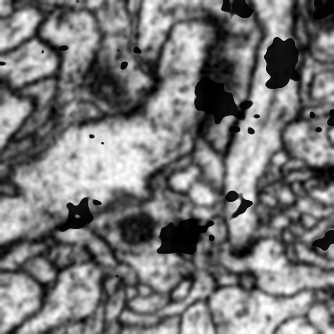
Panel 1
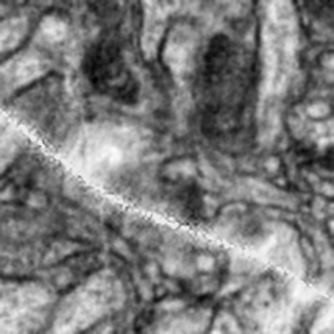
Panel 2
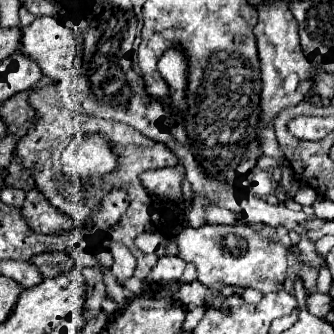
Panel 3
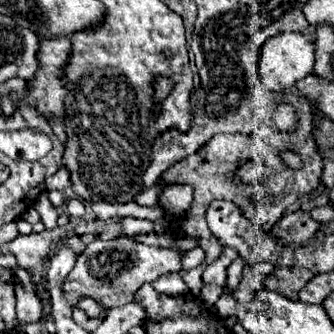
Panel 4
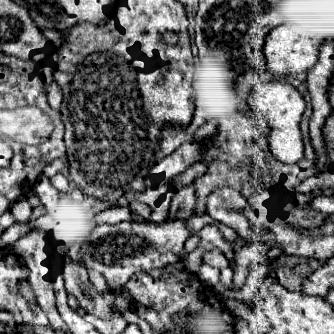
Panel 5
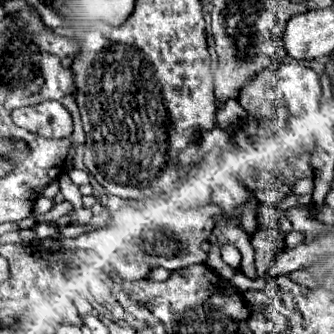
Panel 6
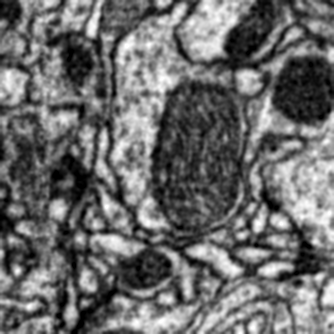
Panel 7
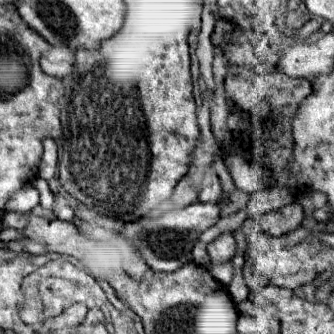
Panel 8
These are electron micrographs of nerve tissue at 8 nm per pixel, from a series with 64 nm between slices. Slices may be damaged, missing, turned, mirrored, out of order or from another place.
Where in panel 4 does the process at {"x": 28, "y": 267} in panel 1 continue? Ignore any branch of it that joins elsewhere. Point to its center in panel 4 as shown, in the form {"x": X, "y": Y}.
{"x": 315, "y": 293}

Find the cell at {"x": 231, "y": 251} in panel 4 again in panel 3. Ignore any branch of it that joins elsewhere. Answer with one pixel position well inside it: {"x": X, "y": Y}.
{"x": 124, "y": 264}

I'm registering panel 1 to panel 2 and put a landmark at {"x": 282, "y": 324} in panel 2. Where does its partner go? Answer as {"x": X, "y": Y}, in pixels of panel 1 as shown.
{"x": 250, "y": 333}

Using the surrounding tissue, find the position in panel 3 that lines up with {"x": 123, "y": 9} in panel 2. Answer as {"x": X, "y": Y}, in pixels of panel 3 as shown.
{"x": 124, "y": 17}

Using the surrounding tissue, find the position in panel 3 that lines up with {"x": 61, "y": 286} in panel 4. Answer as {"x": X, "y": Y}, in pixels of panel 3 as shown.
{"x": 274, "y": 268}

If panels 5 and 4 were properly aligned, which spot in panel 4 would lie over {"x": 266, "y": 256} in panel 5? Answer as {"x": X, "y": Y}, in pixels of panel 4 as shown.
{"x": 268, "y": 270}

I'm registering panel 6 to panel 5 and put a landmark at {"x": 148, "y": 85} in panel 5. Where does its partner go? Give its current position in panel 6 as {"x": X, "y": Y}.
{"x": 166, "y": 74}

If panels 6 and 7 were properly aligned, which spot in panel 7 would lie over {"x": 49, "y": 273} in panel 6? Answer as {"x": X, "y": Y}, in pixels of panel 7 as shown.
{"x": 286, "y": 300}

